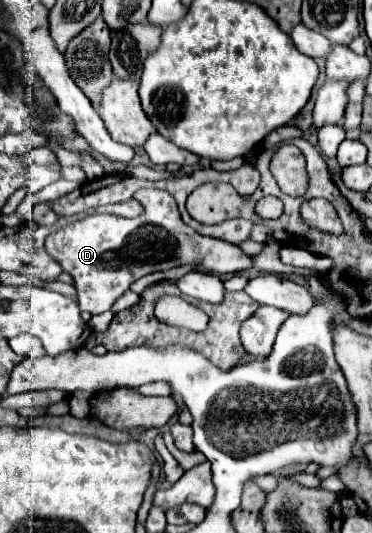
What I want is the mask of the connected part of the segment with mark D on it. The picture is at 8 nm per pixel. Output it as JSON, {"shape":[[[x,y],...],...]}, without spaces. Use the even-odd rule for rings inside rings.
{"shape":[[[138,190],[134,198],[144,206],[144,214],[138,218],[120,218],[112,214],[92,214],[86,216],[84,220],[78,220],[74,224],[68,224],[66,228],[60,228],[46,238],[46,250],[60,262],[64,272],[68,272],[74,278],[74,286],[78,290],[78,306],[80,310],[86,310],[90,314],[100,314],[112,308],[114,300],[118,300],[132,282],[138,278],[156,272],[156,270],[170,270],[176,266],[194,266],[198,272],[208,272],[208,274],[238,274],[238,272],[248,272],[254,268],[254,258],[240,250],[238,246],[218,240],[218,238],[208,238],[200,236],[194,232],[190,226],[186,226],[180,218],[178,206],[174,198],[164,192],[164,190]]]}

